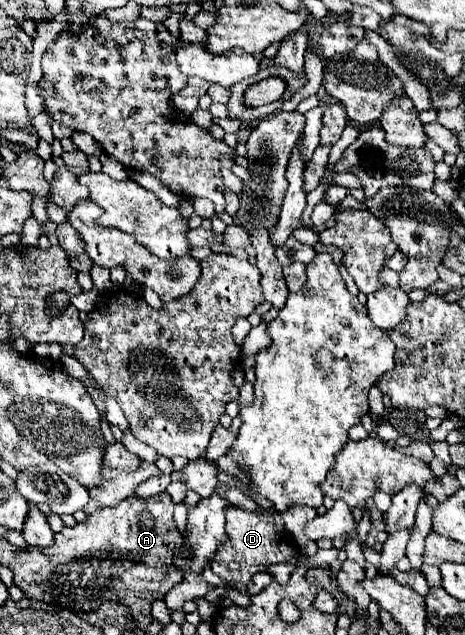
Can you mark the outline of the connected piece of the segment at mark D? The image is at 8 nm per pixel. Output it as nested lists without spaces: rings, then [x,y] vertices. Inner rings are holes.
[[[230,507],[226,511],[226,531],[230,535],[230,541],[224,543],[212,561],[212,571],[226,583],[244,583],[256,575],[268,571],[272,563],[290,561],[298,555],[296,547],[290,543],[280,543],[280,535],[274,529],[274,525],[264,517],[246,517],[248,513],[236,507]]]

